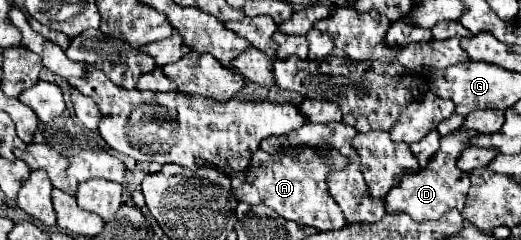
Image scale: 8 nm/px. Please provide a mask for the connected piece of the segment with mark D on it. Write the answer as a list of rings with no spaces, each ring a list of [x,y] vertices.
[[[459,128],[453,134],[443,136],[441,148],[431,158],[431,164],[427,168],[421,168],[419,172],[415,172],[415,176],[403,176],[403,180],[395,188],[391,188],[391,192],[385,196],[385,210],[389,214],[405,212],[415,222],[437,220],[447,210],[453,210],[453,208],[463,210],[463,204],[465,204],[465,198],[469,192],[469,174],[465,170],[457,168],[457,160],[473,136],[477,136],[477,132],[467,130],[467,128]]]

